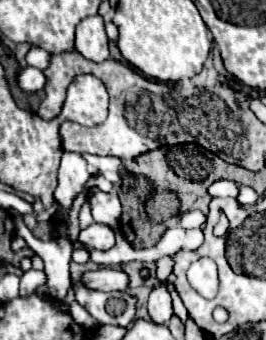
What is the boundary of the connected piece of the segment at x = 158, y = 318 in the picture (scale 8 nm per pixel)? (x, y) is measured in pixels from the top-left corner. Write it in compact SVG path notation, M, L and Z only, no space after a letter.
M155 286L149 296L149 316L155 324L165 324L173 316L171 294L165 286Z

